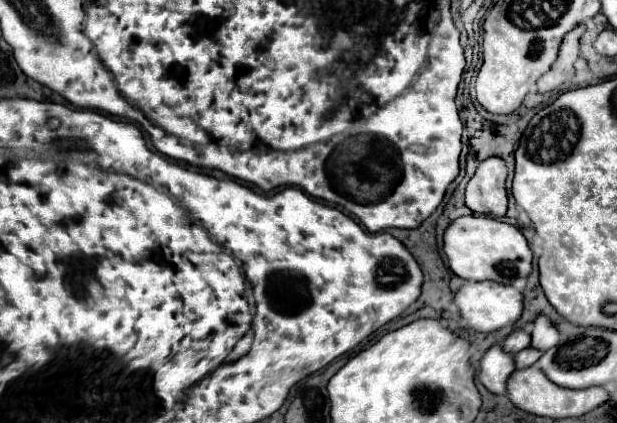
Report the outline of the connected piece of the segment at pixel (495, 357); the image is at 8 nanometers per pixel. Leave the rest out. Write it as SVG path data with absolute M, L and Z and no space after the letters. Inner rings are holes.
M493 345L485 357L481 359L481 371L479 371L479 381L497 395L507 393L507 379L515 371L513 365L513 355L505 353L499 345Z

